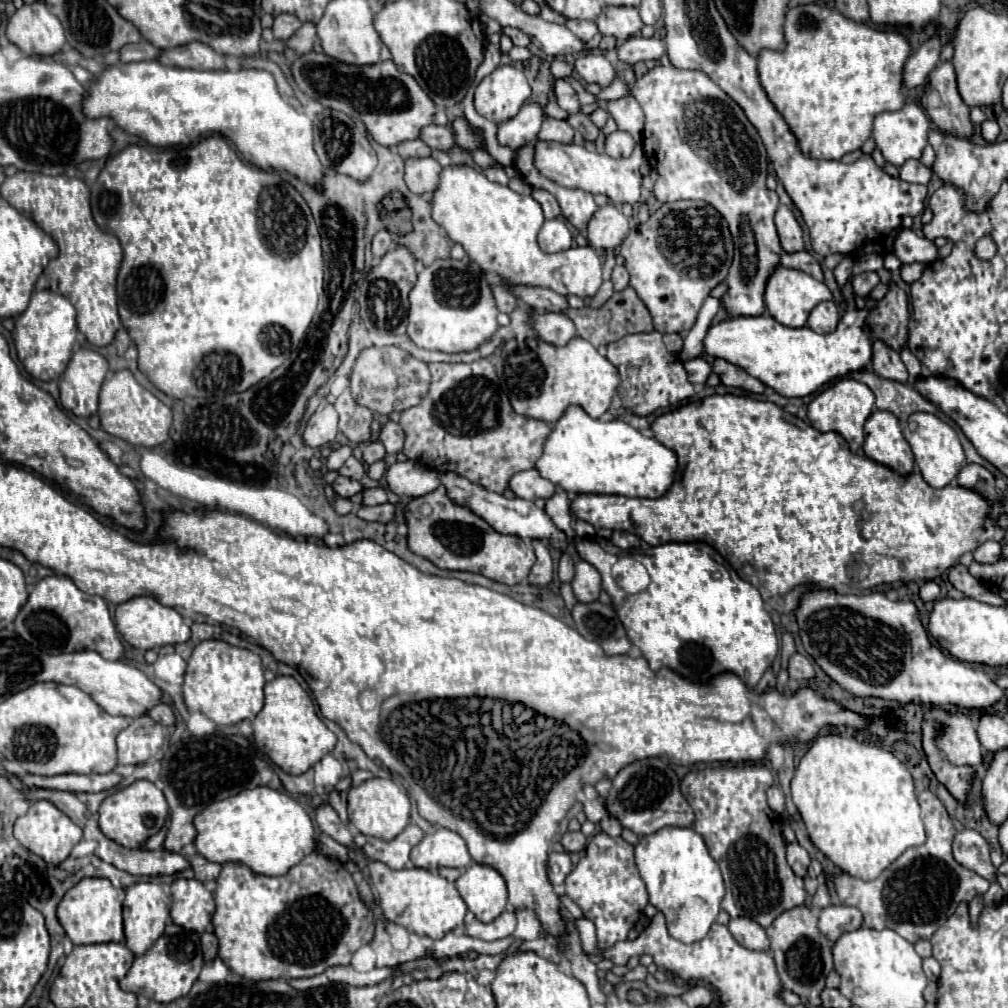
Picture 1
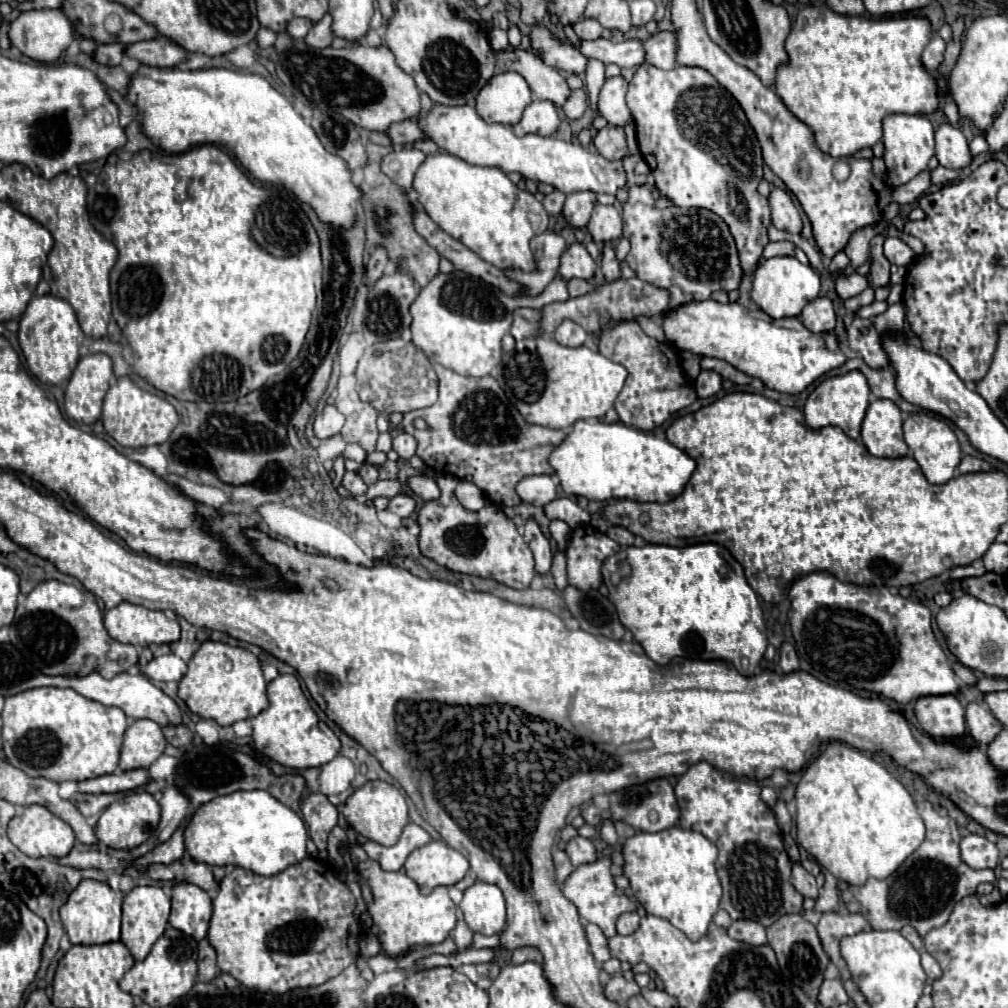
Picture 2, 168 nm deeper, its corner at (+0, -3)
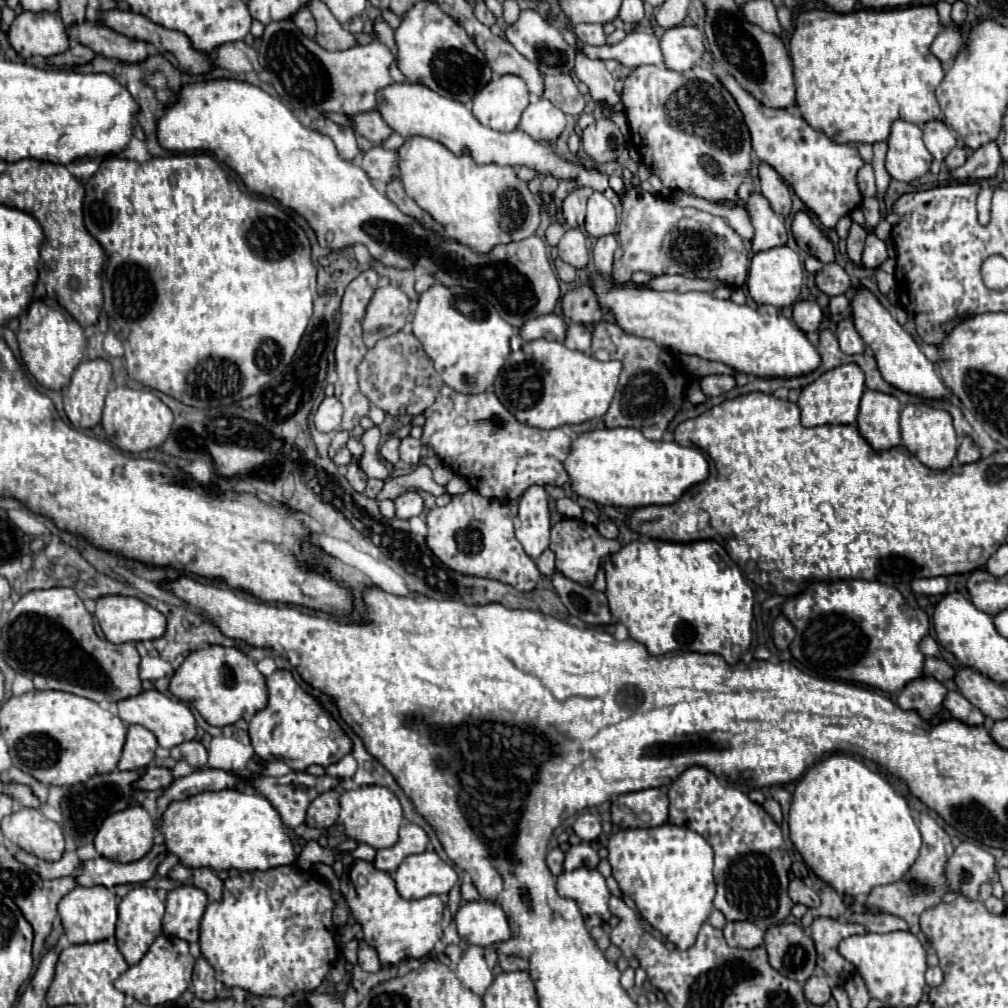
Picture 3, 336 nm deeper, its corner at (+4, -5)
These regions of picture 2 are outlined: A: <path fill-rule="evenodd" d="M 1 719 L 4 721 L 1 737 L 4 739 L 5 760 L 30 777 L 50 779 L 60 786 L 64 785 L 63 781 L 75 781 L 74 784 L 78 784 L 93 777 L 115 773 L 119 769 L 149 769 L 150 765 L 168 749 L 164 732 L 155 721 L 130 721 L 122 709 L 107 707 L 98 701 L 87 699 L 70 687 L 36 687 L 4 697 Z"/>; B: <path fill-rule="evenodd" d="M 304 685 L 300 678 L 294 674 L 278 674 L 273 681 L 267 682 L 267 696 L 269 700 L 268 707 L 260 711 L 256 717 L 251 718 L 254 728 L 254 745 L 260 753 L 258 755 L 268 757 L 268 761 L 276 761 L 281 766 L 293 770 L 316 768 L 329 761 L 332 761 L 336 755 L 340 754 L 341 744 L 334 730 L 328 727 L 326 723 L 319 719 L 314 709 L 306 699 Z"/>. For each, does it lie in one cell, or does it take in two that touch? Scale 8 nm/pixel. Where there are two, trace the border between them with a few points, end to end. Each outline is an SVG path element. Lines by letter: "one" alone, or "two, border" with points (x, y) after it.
A: two, border (130, 721), (123, 733), (118, 760), (119, 768)
B: one

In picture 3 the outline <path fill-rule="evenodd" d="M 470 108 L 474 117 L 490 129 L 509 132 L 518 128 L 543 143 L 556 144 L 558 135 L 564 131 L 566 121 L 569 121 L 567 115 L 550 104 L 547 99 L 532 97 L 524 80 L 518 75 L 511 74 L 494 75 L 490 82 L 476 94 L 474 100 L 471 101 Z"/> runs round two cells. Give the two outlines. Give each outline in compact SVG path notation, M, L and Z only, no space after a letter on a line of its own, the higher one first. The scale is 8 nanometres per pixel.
M494 75L471 101L474 117L495 131L515 131L522 112L532 99L528 86L518 75Z
M532 97L522 112L518 129L537 141L556 144L569 118L563 111L544 98Z

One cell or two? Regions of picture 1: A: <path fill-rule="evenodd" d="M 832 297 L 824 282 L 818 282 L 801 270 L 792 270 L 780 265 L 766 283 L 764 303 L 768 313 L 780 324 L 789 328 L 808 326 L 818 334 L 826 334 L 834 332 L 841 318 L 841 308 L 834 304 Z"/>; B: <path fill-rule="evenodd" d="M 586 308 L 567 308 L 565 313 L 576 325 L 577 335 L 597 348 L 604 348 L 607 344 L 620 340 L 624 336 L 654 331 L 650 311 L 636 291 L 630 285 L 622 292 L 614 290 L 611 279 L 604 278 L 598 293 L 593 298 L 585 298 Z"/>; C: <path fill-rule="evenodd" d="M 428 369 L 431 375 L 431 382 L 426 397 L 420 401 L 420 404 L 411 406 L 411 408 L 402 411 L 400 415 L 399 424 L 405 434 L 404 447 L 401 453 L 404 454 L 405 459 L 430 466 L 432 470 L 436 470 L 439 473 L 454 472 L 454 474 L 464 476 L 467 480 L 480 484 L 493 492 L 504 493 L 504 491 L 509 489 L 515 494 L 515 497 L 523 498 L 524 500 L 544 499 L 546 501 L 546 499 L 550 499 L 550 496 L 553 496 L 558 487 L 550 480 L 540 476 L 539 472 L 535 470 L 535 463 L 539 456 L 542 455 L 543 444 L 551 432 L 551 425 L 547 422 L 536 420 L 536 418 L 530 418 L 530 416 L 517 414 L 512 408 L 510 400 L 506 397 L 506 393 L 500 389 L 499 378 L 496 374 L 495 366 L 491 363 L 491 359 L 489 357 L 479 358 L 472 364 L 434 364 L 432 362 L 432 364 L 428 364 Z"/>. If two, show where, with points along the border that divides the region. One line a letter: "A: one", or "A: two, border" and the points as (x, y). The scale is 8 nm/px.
A: two, border (831, 299), (822, 301), (809, 314), (807, 325)
B: two, border (615, 291), (604, 303), (596, 308), (590, 305), (587, 306)
C: two, border (534, 469), (521, 469), (514, 473), (507, 482), (509, 488)

